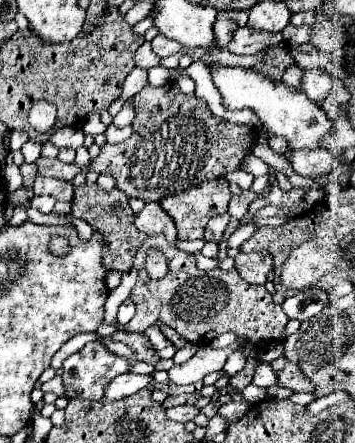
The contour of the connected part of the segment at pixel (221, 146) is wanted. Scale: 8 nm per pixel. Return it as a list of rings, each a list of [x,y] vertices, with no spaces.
[[[166,82],[160,88],[146,84],[138,94],[132,96],[132,106],[136,110],[136,118],[132,122],[132,128],[134,128],[132,136],[118,146],[104,144],[100,150],[100,156],[96,160],[90,160],[90,164],[84,168],[84,172],[94,170],[98,174],[112,174],[112,178],[116,180],[116,186],[130,198],[160,202],[164,196],[182,192],[192,184],[200,184],[204,180],[214,180],[228,172],[234,172],[240,168],[240,162],[244,160],[244,156],[252,152],[252,146],[256,142],[254,128],[246,124],[234,124],[222,118],[214,118],[204,100],[196,98],[194,94],[182,94],[176,82]]]

